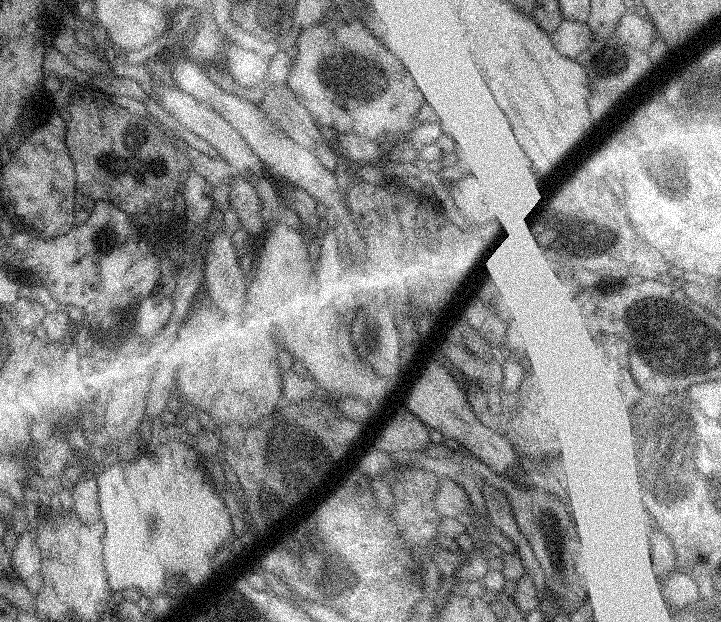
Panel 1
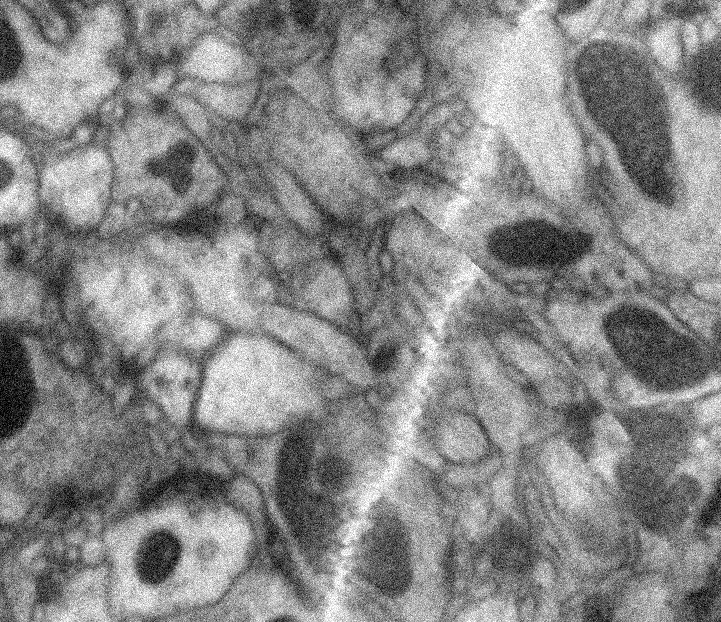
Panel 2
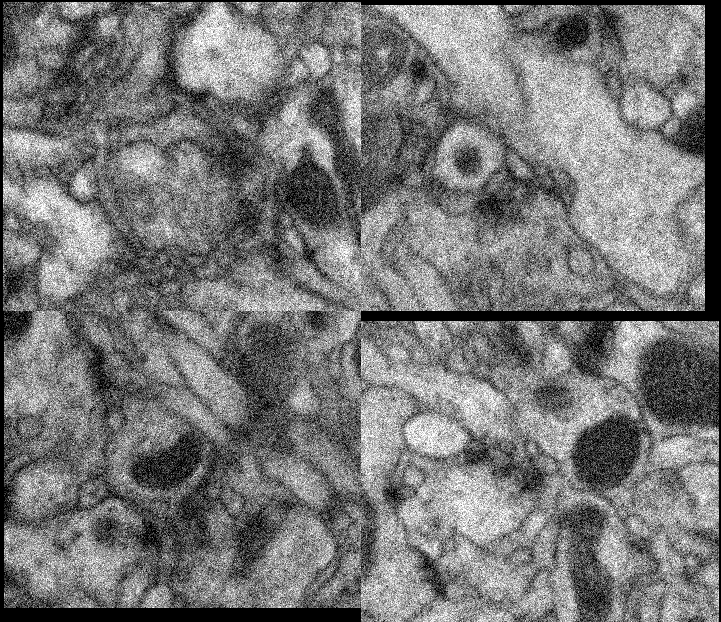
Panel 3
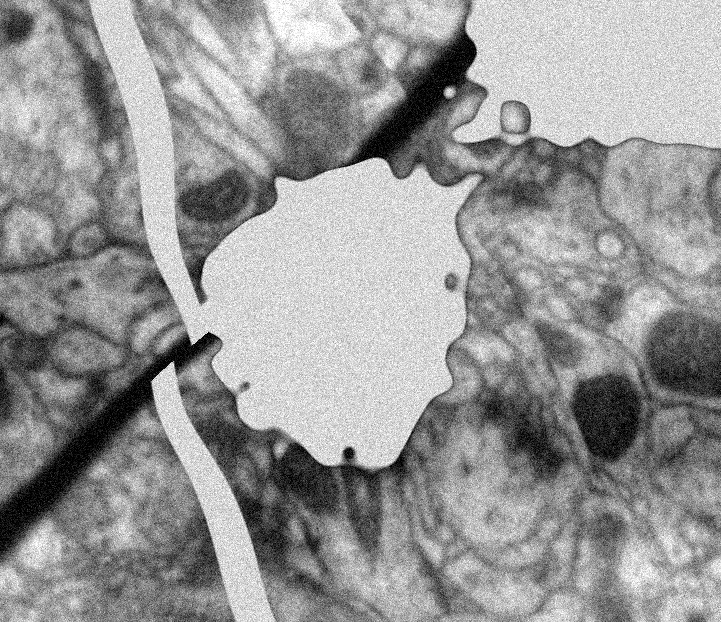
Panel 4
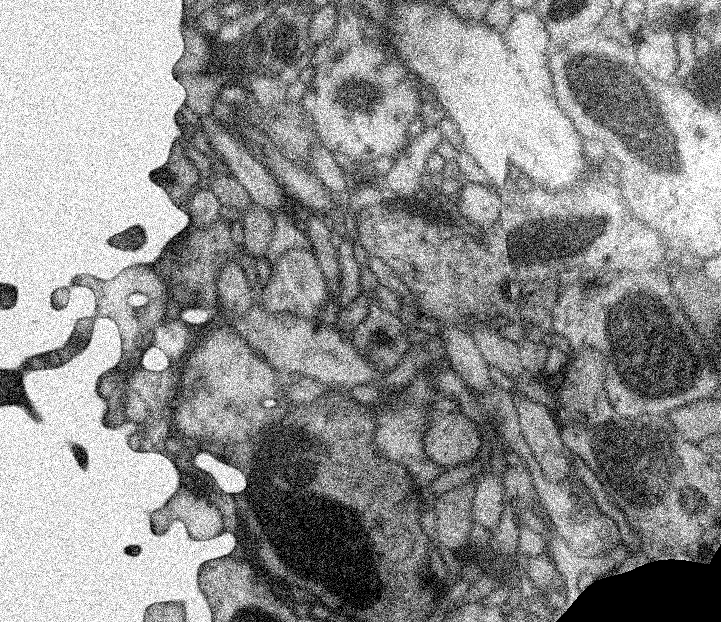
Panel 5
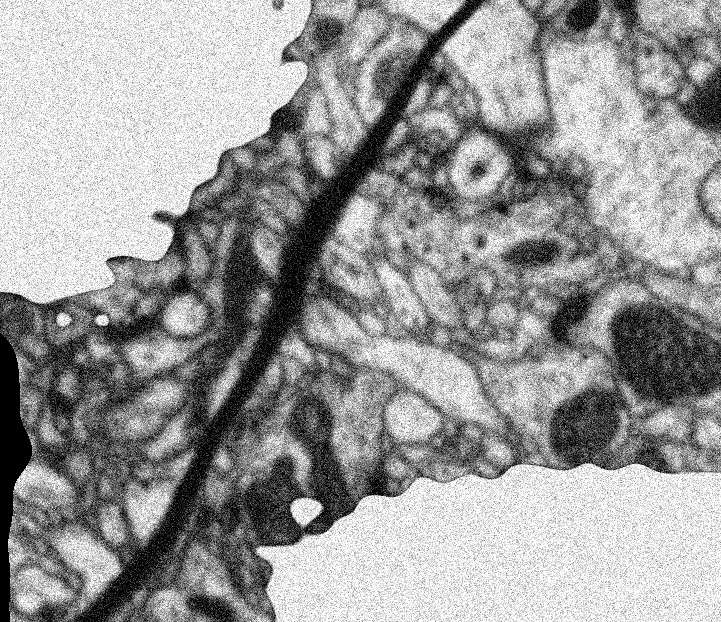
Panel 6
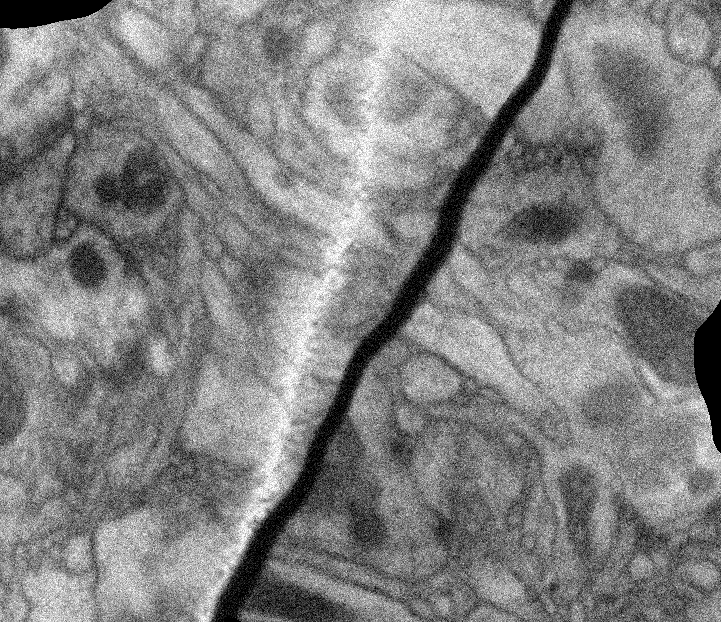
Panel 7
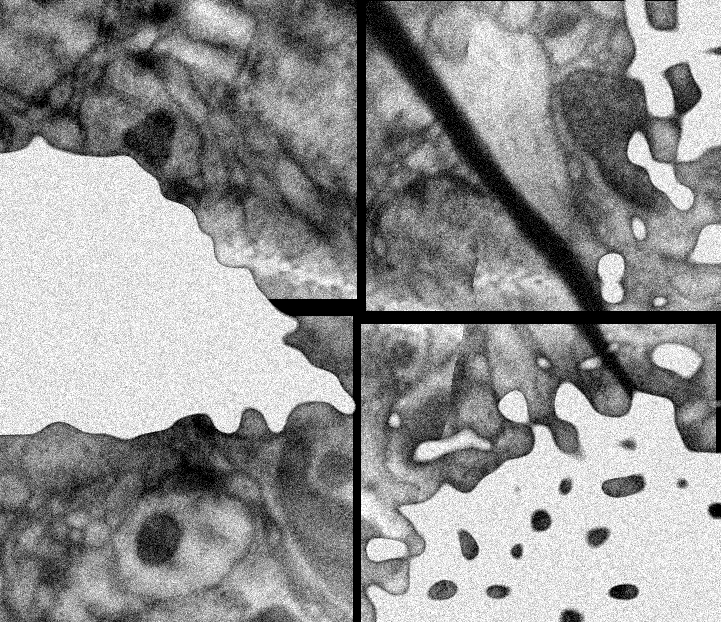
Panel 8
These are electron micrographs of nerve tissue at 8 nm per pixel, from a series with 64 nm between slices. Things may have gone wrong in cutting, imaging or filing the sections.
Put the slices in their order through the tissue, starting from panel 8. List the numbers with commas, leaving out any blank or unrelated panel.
8, 2, 5, 1, 7, 6, 3, 4

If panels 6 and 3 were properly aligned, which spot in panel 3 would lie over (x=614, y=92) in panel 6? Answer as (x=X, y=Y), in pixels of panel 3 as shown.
(x=599, y=116)

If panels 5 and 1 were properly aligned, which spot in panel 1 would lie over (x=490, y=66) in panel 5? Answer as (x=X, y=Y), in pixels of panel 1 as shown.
(x=540, y=71)

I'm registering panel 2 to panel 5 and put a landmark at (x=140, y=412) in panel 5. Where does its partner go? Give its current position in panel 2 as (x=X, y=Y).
(x=150, y=412)

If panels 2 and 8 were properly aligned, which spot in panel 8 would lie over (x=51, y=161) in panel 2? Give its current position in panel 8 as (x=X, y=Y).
(x=20, y=136)

